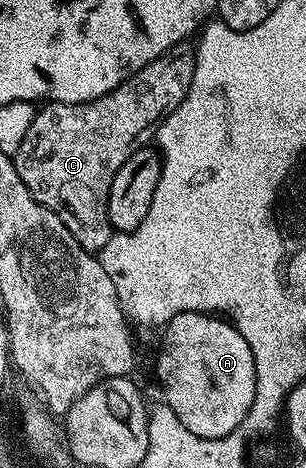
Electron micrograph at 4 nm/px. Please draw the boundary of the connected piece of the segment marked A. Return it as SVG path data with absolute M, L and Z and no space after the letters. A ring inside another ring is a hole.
M180 312L161 333L162 348L154 371L162 386L161 398L180 417L180 425L205 439L219 439L239 430L252 409L258 384L248 341L225 318L200 312Z

